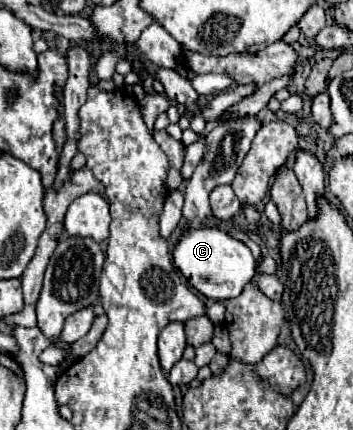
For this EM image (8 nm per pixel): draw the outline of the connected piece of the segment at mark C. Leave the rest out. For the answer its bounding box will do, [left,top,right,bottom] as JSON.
[174,228,256,300]

